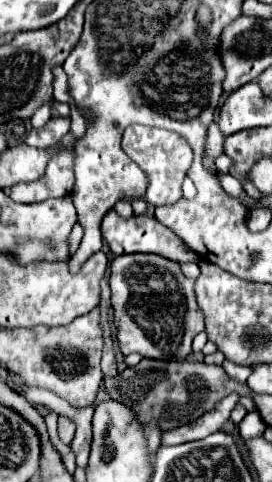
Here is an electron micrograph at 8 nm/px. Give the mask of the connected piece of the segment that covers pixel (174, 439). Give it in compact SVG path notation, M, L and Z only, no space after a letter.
M230 395L230 397L222 399L214 407L214 411L202 415L194 423L182 425L180 429L174 429L174 431L164 431L162 445L178 445L178 443L194 441L194 439L204 439L206 435L210 435L214 431L222 431L222 427L230 421L230 413L234 411L239 399L239 395Z

